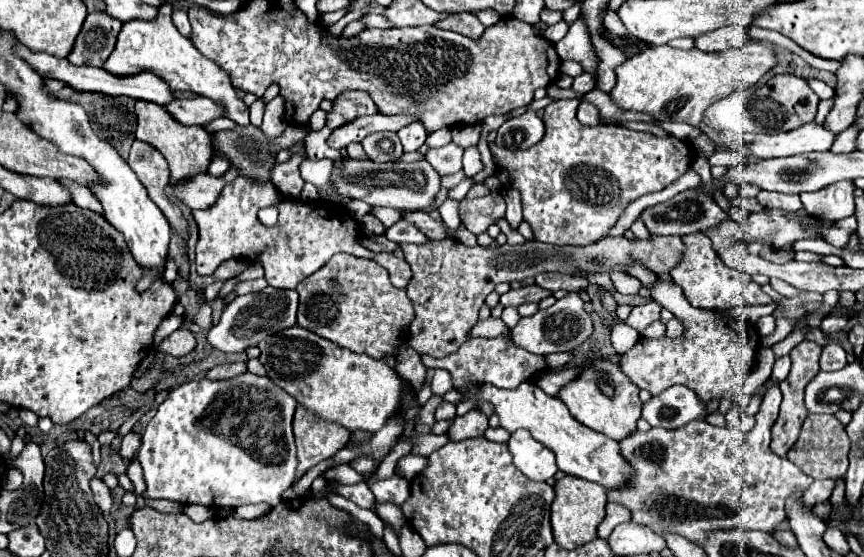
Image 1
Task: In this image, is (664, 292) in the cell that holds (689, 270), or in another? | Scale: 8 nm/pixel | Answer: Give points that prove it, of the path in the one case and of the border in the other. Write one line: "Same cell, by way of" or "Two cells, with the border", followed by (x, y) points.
Two cells, with the border (675, 282), (676, 285), (682, 288), (690, 305), (696, 307)

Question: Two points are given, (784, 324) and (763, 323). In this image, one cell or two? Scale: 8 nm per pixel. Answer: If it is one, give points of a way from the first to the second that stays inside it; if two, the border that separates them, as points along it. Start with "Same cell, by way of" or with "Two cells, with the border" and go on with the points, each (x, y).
Two cells, with the border (759, 338), (768, 337), (770, 333), (774, 332), (774, 329), (776, 329), (776, 319)

